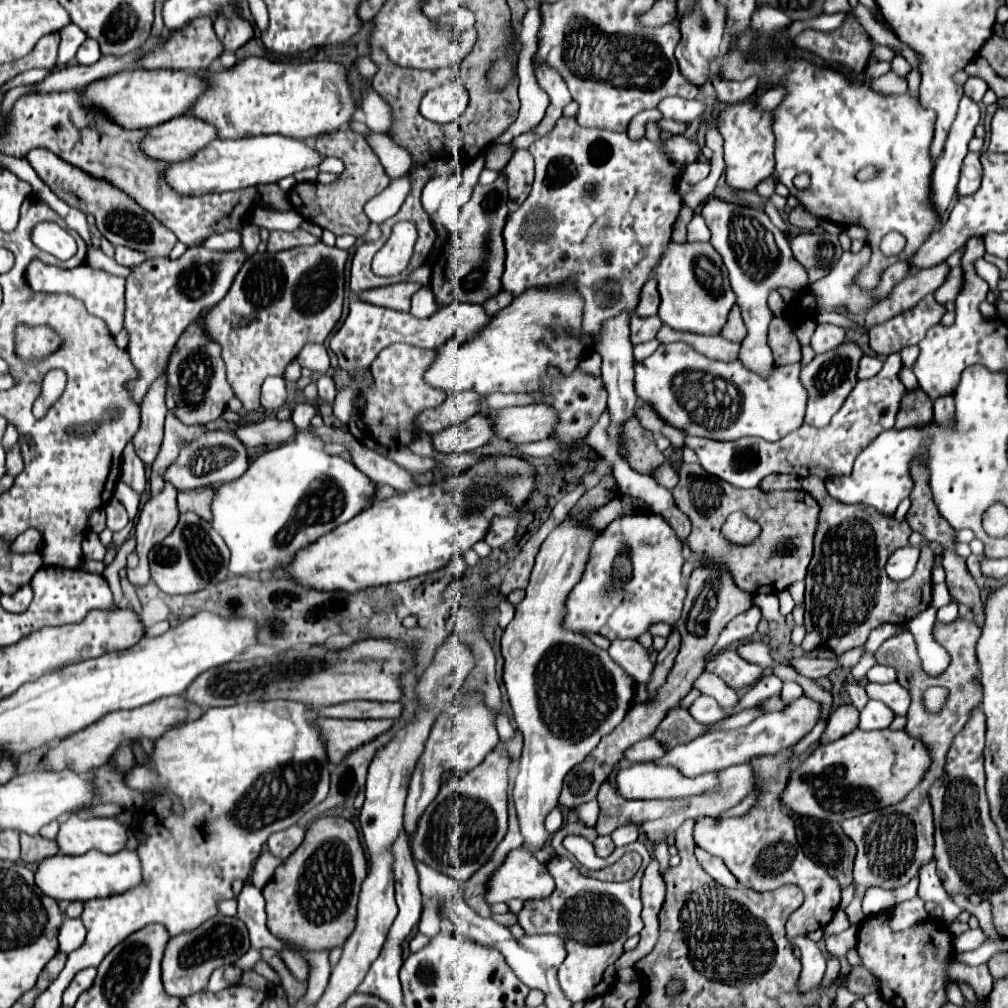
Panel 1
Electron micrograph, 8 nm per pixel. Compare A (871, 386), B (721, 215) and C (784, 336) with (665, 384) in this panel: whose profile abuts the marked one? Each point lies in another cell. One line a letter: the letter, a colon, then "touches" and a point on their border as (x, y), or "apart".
A: touches (745, 436)
B: touches (754, 371)
C: touches (788, 364)

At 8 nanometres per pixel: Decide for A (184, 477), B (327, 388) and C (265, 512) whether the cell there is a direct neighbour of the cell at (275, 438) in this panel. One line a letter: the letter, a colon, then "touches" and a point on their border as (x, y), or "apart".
A: touches (238, 440)
B: apart
C: touches (289, 439)

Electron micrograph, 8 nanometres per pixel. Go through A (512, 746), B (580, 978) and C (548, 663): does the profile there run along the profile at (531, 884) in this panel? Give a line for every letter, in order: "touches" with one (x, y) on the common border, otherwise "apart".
A: apart
B: touches (552, 890)
C: touches (528, 849)

